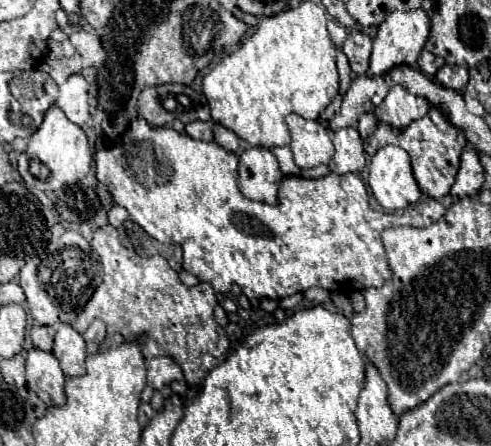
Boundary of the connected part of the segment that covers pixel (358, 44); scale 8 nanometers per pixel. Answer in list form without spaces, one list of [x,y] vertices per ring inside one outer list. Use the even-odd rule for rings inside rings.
[[[349,29],[347,39],[343,43],[343,51],[349,59],[349,65],[355,73],[365,73],[369,69],[369,55],[371,55],[371,37],[365,35],[361,29]]]

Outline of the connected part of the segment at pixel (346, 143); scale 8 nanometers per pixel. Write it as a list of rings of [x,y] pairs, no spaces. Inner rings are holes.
[[[347,127],[339,129],[333,133],[333,145],[335,145],[335,155],[329,163],[329,169],[337,175],[347,175],[347,173],[361,173],[365,169],[365,151],[363,151],[363,141],[357,133],[357,129]]]

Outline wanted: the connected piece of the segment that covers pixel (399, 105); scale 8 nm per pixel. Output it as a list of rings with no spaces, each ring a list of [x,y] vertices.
[[[393,85],[385,101],[375,107],[375,117],[379,123],[387,123],[393,129],[405,129],[411,121],[421,119],[429,109],[431,105],[423,97],[411,95],[401,85]]]

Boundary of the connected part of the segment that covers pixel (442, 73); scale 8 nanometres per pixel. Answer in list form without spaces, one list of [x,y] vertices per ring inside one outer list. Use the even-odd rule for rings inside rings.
[[[445,65],[437,71],[435,79],[447,87],[447,89],[455,89],[455,91],[461,91],[465,85],[467,85],[467,79],[469,79],[469,73],[465,67],[459,67],[459,65]]]

